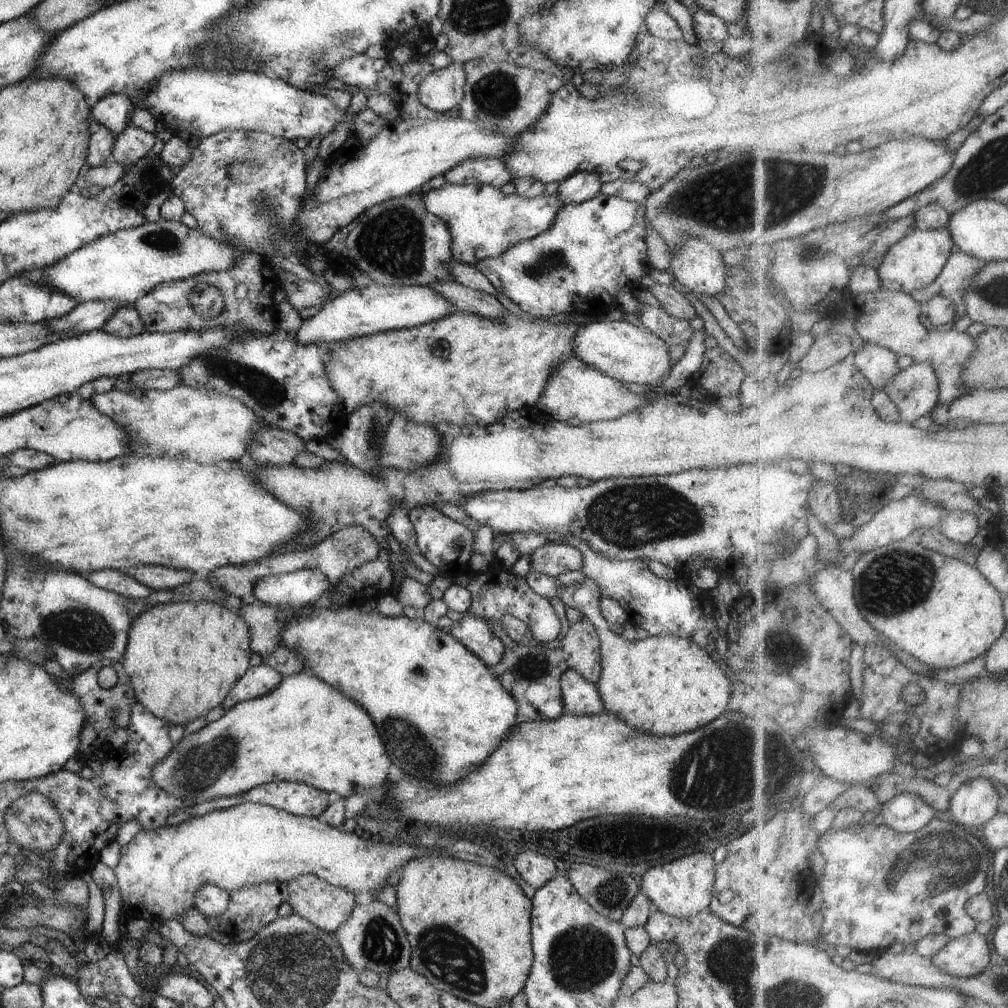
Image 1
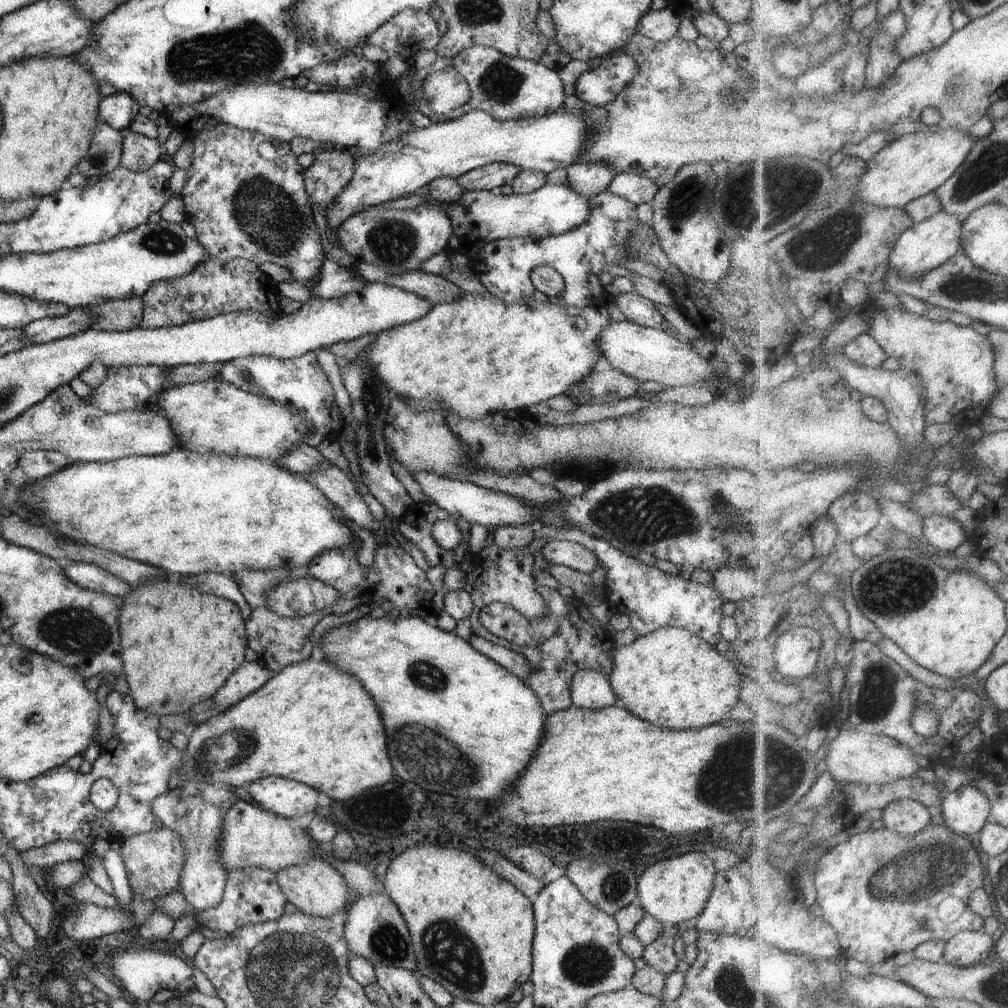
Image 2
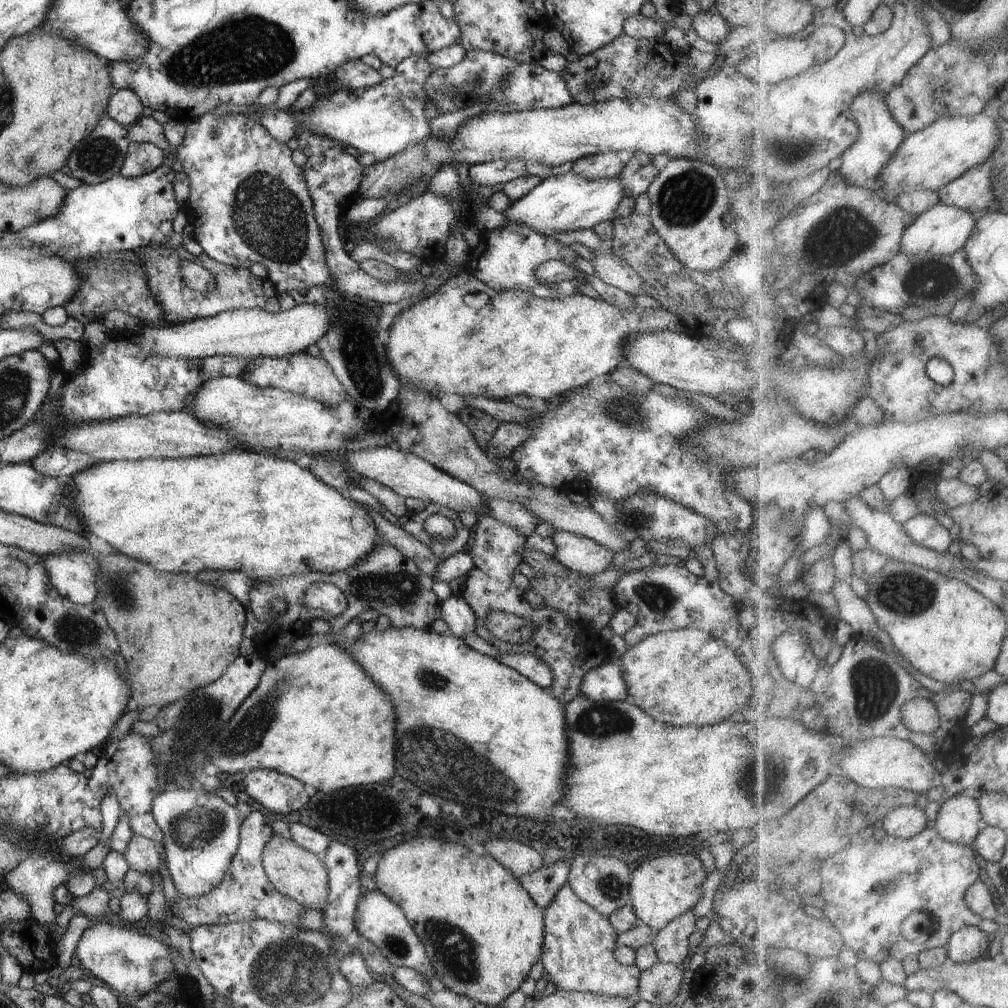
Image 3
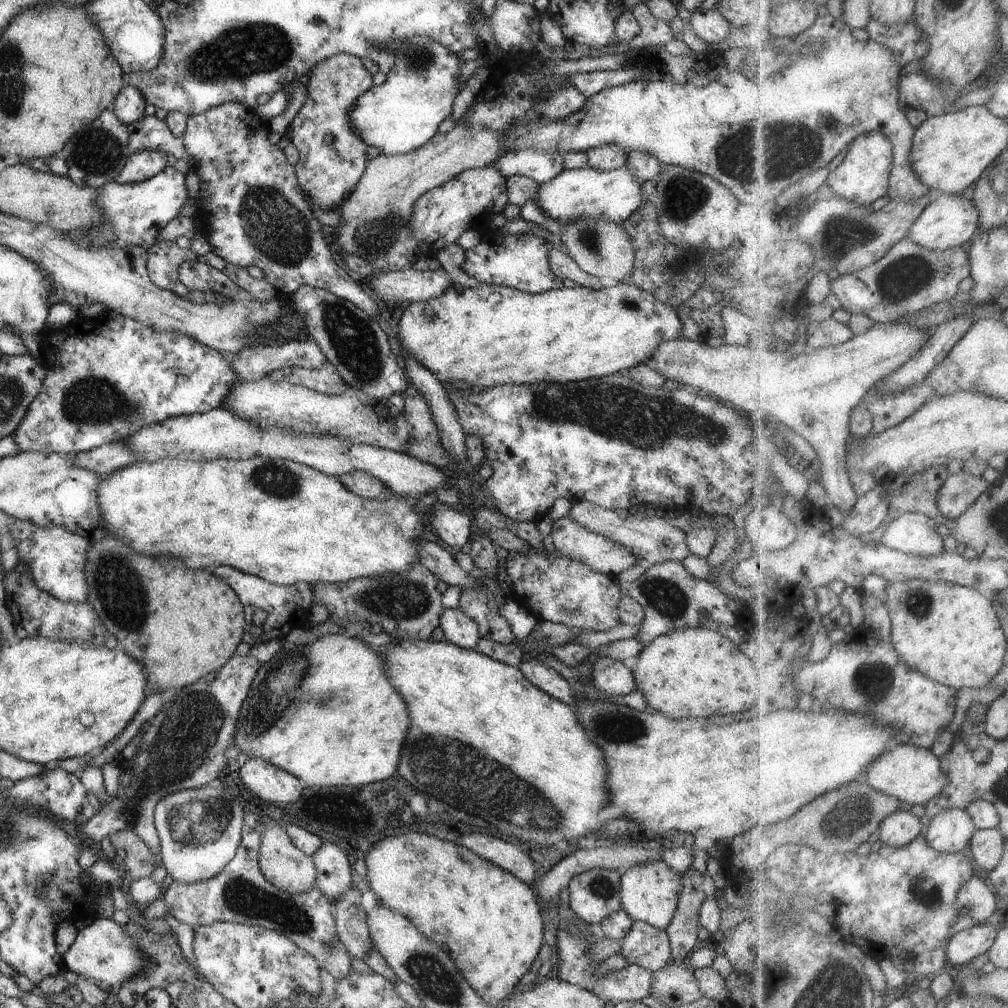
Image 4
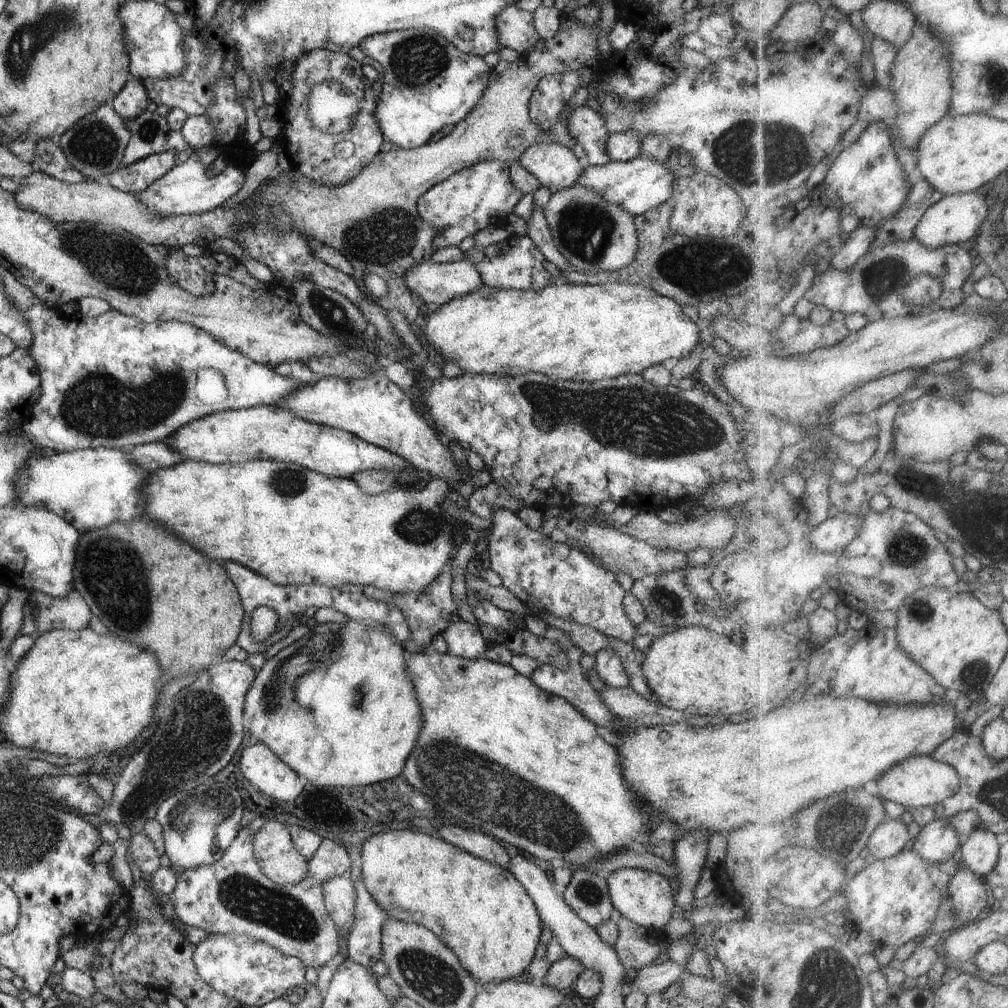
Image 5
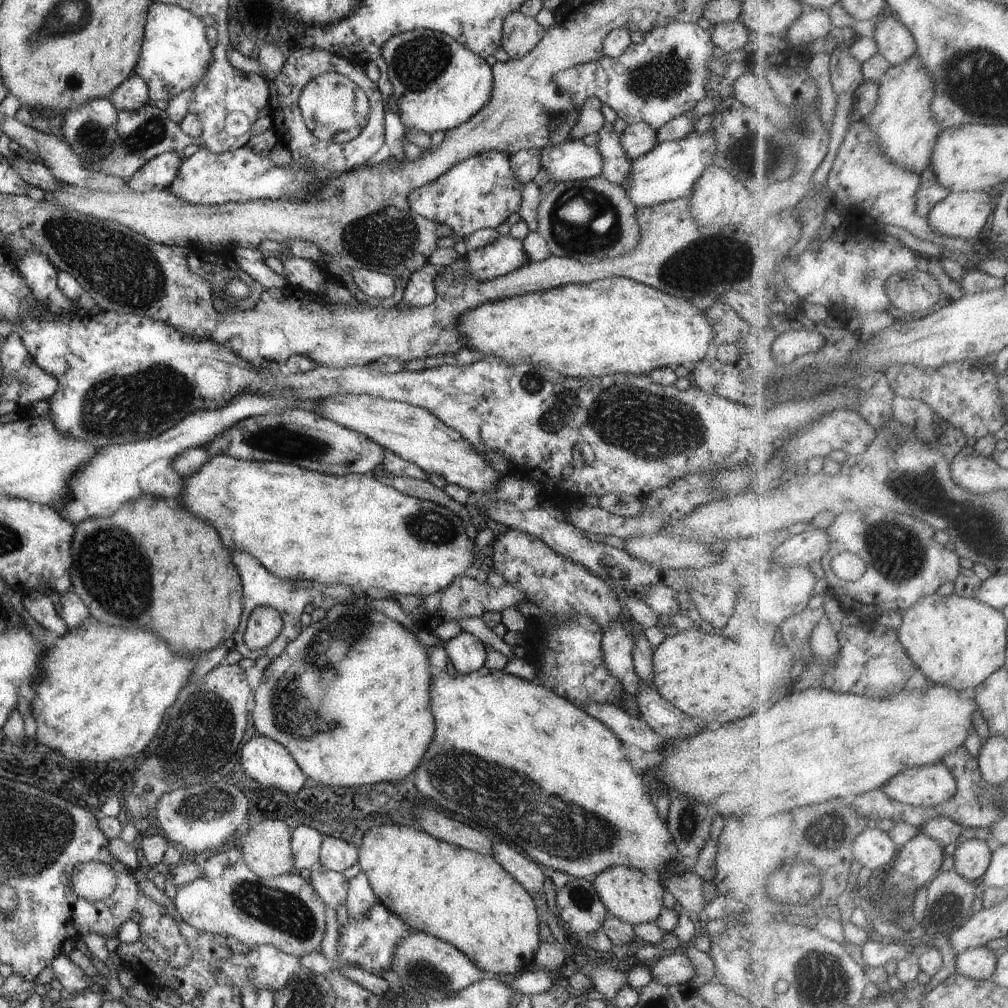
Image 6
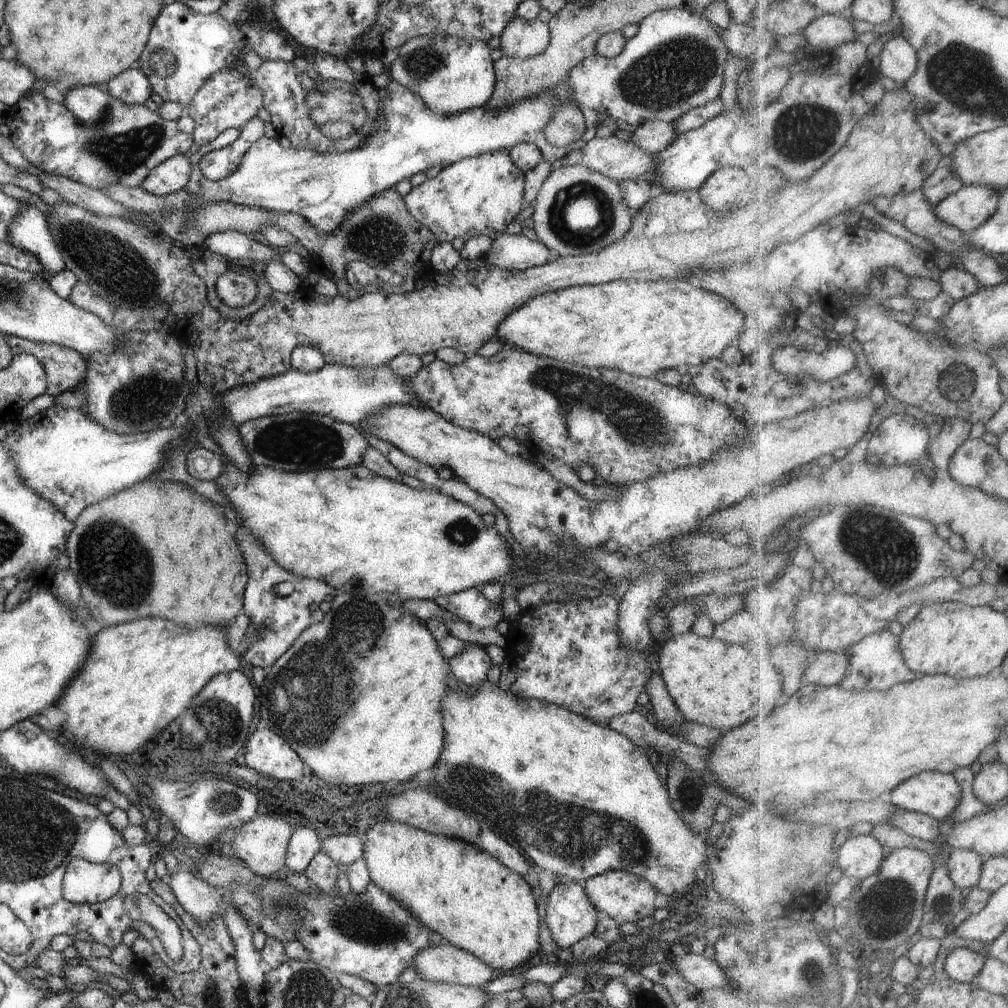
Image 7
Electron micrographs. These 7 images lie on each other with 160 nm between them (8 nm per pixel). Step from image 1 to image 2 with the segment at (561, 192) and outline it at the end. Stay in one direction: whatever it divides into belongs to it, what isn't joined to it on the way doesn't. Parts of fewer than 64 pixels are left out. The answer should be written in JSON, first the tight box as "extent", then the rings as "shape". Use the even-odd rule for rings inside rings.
{"extent":[565,162,616,199],"shape":[[[599,162],[576,163],[565,169],[567,170],[566,184],[587,199],[606,191],[616,175],[608,165]]]}

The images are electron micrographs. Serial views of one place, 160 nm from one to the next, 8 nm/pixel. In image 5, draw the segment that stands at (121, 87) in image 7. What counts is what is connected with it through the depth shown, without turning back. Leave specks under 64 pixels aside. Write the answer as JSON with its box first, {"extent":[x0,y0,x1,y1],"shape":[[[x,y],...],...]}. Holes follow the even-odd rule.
{"extent":[111,78,148,120],"shape":[[[130,78],[124,88],[116,94],[111,105],[114,111],[125,120],[136,118],[140,112],[147,110],[148,94],[141,79]]]}

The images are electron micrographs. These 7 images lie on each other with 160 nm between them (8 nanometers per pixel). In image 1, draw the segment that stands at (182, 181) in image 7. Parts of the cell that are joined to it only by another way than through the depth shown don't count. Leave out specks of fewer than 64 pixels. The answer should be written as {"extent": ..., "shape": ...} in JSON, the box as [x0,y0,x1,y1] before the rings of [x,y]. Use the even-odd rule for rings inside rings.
{"extent":[111,125,156,167],"shape":[[[129,125],[116,135],[111,159],[123,167],[129,164],[135,165],[140,159],[152,155],[151,150],[156,141],[154,133]]]}

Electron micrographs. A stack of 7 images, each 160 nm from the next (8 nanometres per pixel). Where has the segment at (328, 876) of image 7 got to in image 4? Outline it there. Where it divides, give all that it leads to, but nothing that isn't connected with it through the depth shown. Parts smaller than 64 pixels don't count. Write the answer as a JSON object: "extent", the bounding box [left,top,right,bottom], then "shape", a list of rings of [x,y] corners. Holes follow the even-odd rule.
{"extent":[333,886,373,960],"shape":[[[352,886],[346,894],[334,900],[333,916],[340,943],[344,944],[351,957],[366,960],[373,945],[366,923],[367,912],[361,905],[361,899],[362,892]]]}

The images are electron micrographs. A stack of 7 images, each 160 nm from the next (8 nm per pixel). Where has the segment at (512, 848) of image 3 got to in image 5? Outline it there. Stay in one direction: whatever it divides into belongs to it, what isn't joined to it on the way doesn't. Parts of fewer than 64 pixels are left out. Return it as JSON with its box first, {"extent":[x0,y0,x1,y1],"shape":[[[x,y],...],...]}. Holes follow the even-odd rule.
{"extent":[436,826,512,868],"shape":[[[442,826],[438,832],[440,834],[436,834],[436,836],[440,839],[455,845],[468,854],[496,864],[501,868],[510,868],[512,857],[506,848],[500,842],[496,842],[494,838],[490,838],[482,832],[470,830],[470,828],[460,828],[460,826]]]}

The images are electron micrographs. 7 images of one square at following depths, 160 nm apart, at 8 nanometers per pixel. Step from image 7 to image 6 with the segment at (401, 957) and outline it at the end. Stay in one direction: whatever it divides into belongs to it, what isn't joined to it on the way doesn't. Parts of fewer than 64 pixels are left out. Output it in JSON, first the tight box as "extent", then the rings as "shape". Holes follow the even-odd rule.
{"extent":[338,902,413,976],"shape":[[[378,902],[361,918],[348,916],[347,924],[340,927],[338,938],[338,956],[348,964],[359,966],[365,972],[382,976],[384,971],[392,970],[392,958],[396,948],[402,944],[404,938],[412,934],[413,929],[401,920],[387,906]]]}

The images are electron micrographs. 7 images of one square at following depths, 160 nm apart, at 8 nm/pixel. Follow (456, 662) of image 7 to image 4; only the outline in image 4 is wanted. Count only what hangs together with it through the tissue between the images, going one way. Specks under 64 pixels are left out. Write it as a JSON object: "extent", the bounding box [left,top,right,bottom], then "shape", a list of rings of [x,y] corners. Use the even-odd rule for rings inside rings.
{"extent":[439,607,483,650],"shape":[[[459,607],[453,610],[444,609],[439,627],[447,642],[468,650],[475,650],[479,640],[483,638],[476,622],[464,614]]]}

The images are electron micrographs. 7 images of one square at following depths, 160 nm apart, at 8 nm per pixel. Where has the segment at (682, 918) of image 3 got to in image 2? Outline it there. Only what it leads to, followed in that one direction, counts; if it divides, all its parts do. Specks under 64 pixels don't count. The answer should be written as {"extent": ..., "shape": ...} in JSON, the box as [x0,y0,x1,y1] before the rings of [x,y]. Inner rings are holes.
{"extent":[642,926,678,977],"shape":[[[665,926],[663,933],[645,946],[642,959],[667,977],[676,970],[678,960],[672,947],[674,946],[675,926]]]}

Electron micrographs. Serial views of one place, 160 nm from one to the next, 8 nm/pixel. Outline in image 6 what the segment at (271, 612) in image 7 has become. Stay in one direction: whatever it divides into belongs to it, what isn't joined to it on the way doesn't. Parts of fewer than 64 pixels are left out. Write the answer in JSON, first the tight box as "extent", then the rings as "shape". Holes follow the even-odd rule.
{"extent":[231,552,365,660],"shape":[[[234,552],[234,554],[232,554],[232,564],[238,568],[238,574],[240,574],[244,602],[242,618],[240,618],[238,629],[232,636],[231,647],[238,651],[244,659],[256,660],[263,656],[270,656],[270,660],[274,660],[274,656],[280,656],[280,652],[284,652],[284,648],[302,632],[301,616],[304,612],[304,608],[306,608],[308,604],[312,604],[316,609],[323,608],[325,611],[328,611],[332,606],[336,606],[336,604],[352,602],[352,600],[358,600],[358,598],[365,596],[365,592],[362,592],[358,587],[324,585],[310,580],[287,580],[286,578],[278,578],[278,576],[274,576],[272,572],[268,572],[256,558],[252,558],[252,556],[244,554],[244,552]],[[259,606],[266,606],[278,610],[278,614],[280,614],[283,620],[283,628],[278,638],[268,647],[252,651],[245,646],[242,642],[242,638],[244,637],[246,623],[248,622],[250,614],[252,614],[254,608],[258,608]]]}

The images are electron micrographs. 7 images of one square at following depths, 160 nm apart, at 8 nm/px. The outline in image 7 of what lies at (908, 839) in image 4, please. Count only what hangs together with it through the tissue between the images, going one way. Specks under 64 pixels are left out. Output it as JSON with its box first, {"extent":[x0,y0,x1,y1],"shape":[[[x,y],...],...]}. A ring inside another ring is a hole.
{"extent":[840,834,886,881],"shape":[[[874,834],[852,835],[852,837],[841,846],[840,866],[853,881],[864,881],[870,876],[876,875],[884,865],[886,848]]]}

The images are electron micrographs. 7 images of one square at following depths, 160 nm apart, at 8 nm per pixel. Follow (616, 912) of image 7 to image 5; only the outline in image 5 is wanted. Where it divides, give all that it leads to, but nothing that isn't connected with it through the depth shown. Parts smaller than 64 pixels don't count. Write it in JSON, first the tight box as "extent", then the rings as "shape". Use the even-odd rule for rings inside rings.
{"extent":[606,868,676,933],"shape":[[[620,868],[608,876],[606,886],[608,886],[608,894],[614,908],[624,918],[646,930],[660,933],[662,928],[668,927],[676,912],[675,898],[669,881],[658,872]]]}

